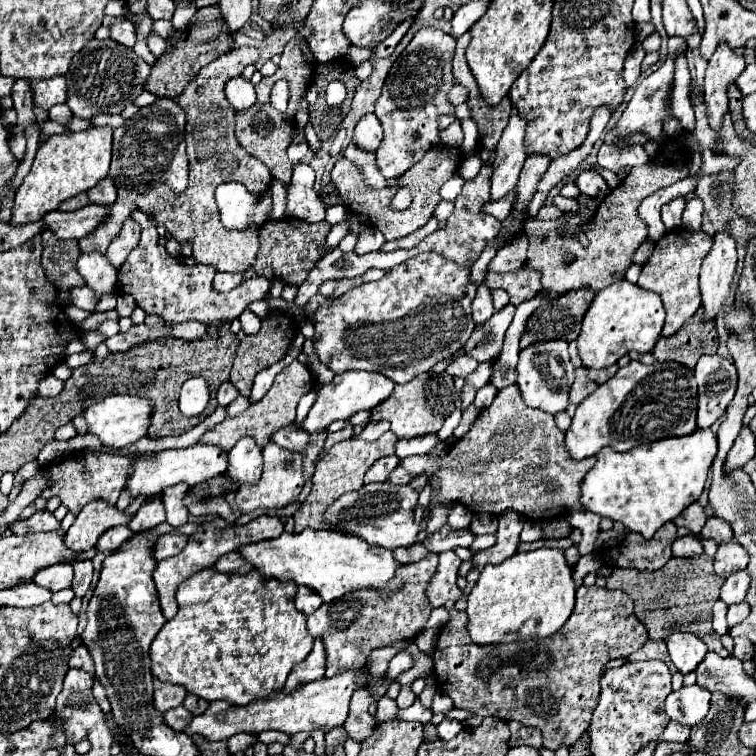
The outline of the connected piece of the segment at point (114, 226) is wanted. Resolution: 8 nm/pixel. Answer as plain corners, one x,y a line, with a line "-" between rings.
159,97
151,107
143,107
135,117
127,119
123,127
117,127
113,131
113,161
109,175
113,175
113,181
117,183
117,201
113,203
109,219
101,227
93,231
93,235
79,239
81,253
105,253
113,237
121,231
123,219
127,219
137,207
137,195
151,191
157,185
169,185
175,193
181,193
187,187
187,173
189,169
185,155
185,113
177,105
177,101

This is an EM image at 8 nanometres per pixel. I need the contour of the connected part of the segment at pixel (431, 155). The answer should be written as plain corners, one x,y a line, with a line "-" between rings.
434,147
429,150
429,153
427,153
417,165
413,165
413,167
401,177
401,181
399,181
399,185
409,187
411,193
413,193
413,205
411,205
407,211
393,211
393,209
389,207
389,201
391,201
391,197
395,195
397,187
371,189
371,187
363,181
361,169
359,169
355,163
351,163
349,159
345,159
345,157
341,157
341,159
335,163
335,167
333,167
333,171
331,171
331,181
335,183
339,195
343,197
345,207
347,207
351,213
361,215
361,217
367,217
367,219
385,235
387,241
393,241
393,239
397,239
397,237
405,237
405,235
417,231
419,227
423,227
423,225
431,219
433,209
435,209
437,203
441,201
439,189
441,189
441,185
443,185
447,179
451,179
451,177
455,175
455,171
457,171
457,167
459,167
460,159
460,153
456,154
454,151
450,151
445,147

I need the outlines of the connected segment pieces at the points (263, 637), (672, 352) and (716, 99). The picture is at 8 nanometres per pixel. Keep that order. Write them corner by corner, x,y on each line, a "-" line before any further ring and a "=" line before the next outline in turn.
205,569
205,571
199,571
197,575
189,577
187,581
181,583
181,587
177,589
177,603
179,603
179,613
167,621
163,625
163,629
157,633
157,637
153,639
151,643
151,657
153,657
153,675
159,679
159,681
169,681
169,683
177,683
177,685
183,685
189,693
205,699
205,701
229,701
233,705
249,705
251,701
259,699
259,697
267,697
271,695
273,691
277,689
283,689
285,681
287,681
287,675
289,671
293,669
295,663
301,663
309,651
313,649
313,637
309,635
307,631
307,615
303,615
301,611
295,609
295,591
297,591
297,585
295,583
285,583
285,581
279,581
279,579
265,579
257,569
249,571
247,575
227,575
227,573
219,573
217,569
=
701,307
675,335
661,337
653,349
657,361
677,361
689,369
705,353
717,353
717,331
715,321
703,319
=
725,43
719,45
715,55
709,61
707,73
705,73
705,107
707,107
707,119
713,131
719,131
723,125
723,117
729,111
729,97
727,87
735,83
735,79
745,69
745,57
735,55
731,47

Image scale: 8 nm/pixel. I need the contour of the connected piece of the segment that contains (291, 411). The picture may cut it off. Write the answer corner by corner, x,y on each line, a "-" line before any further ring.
293,361
289,367
285,367
277,377
275,377
275,383
273,387
269,389
269,393
255,405
249,405
247,411
243,411
239,417
235,419
225,419
221,421
219,425
215,425
213,429
209,429
203,437
201,437
201,443
213,443
213,445
219,445
221,449
229,451
241,437
245,435
253,435
257,439
257,445
265,445
271,437
271,433
275,429
281,429
285,425
293,425
295,421
295,409
297,409
297,403
299,399
309,393
311,389
315,387
315,379
313,375
309,373
309,369
305,365
301,365
299,361

